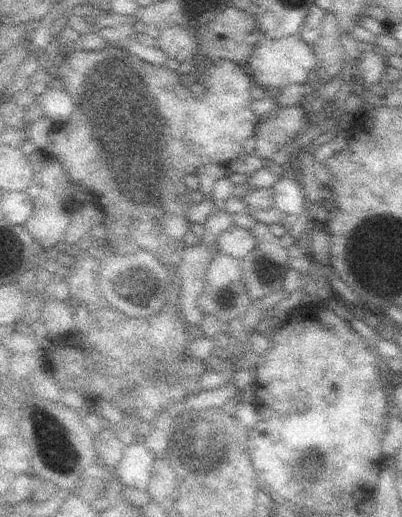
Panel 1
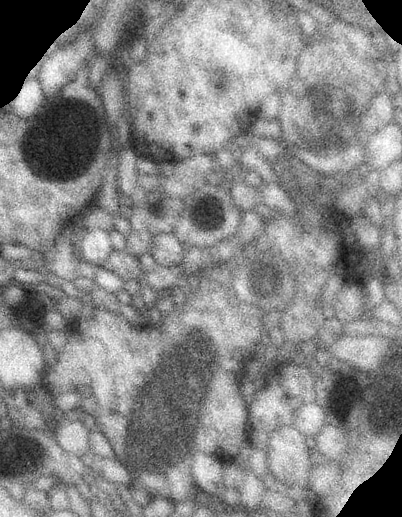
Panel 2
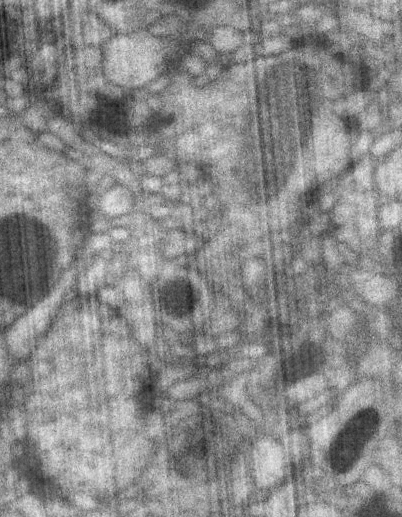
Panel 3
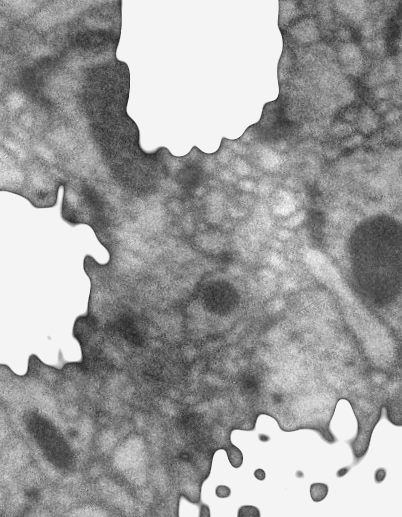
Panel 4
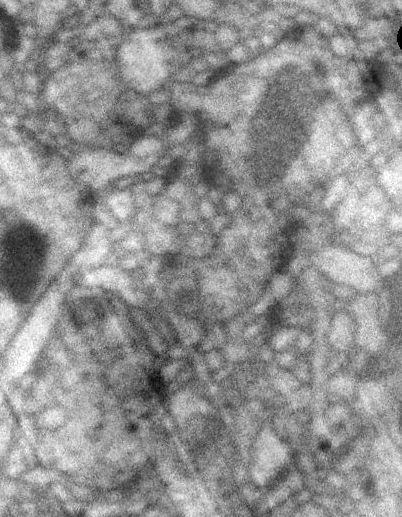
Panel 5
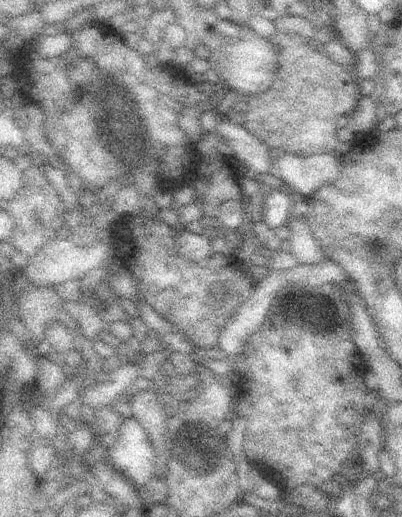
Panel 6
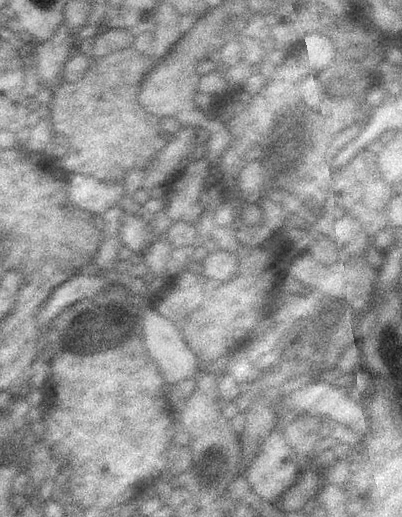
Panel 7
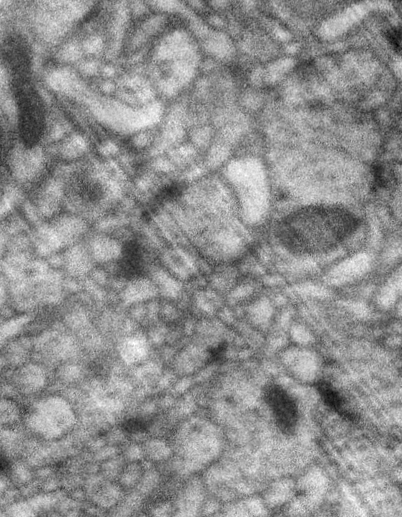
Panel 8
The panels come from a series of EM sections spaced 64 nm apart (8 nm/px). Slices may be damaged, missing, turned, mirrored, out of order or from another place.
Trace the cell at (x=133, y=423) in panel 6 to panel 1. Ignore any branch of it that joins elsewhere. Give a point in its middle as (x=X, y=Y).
(x=135, y=469)

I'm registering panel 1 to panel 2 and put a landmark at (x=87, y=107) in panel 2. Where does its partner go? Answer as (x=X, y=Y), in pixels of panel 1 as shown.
(x=385, y=298)

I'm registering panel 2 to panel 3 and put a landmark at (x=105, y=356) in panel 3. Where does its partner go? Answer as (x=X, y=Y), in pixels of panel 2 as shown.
(x=192, y=122)

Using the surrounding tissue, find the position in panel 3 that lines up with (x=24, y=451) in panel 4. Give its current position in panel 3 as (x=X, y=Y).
(x=377, y=451)

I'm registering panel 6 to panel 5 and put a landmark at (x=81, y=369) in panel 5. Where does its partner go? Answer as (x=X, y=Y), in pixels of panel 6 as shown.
(x=320, y=369)

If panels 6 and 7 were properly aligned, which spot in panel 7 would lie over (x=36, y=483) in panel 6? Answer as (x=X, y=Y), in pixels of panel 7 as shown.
(x=370, y=501)

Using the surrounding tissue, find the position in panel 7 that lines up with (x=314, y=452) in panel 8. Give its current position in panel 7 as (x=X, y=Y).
(x=56, y=110)

